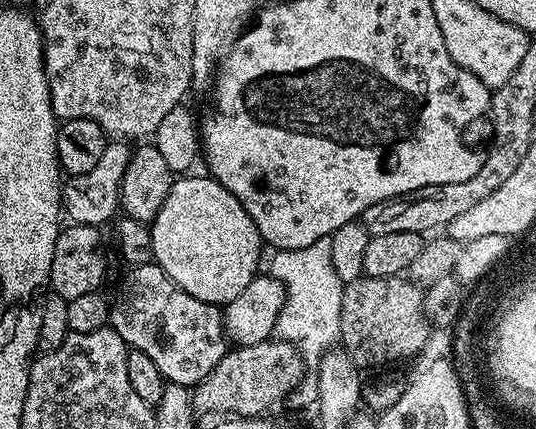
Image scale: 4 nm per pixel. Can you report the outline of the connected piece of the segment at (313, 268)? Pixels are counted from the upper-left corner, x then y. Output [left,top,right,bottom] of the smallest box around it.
[270,237,345,363]

